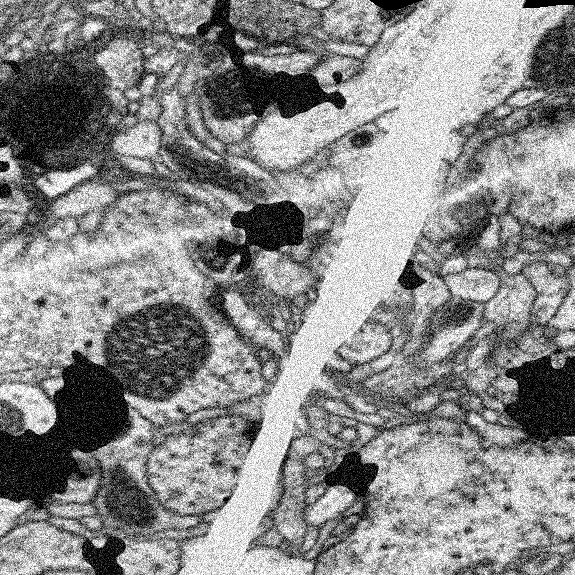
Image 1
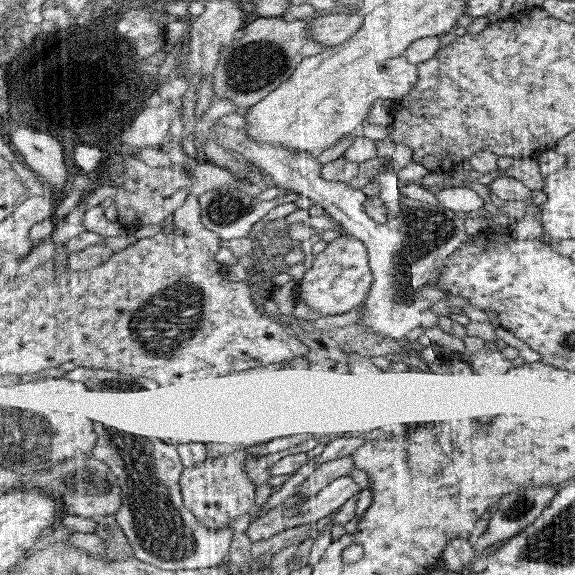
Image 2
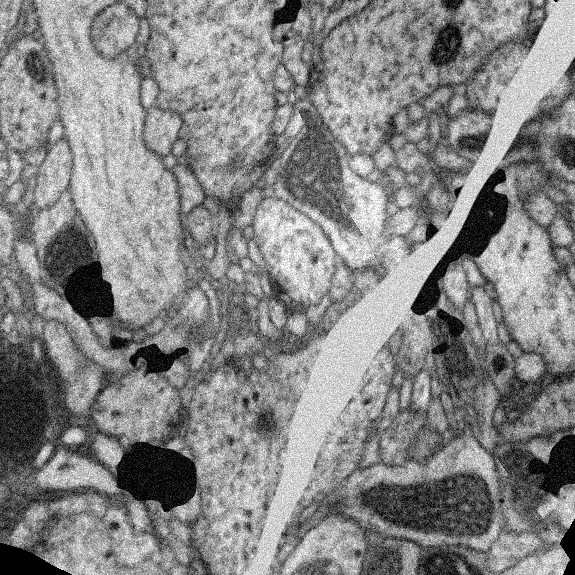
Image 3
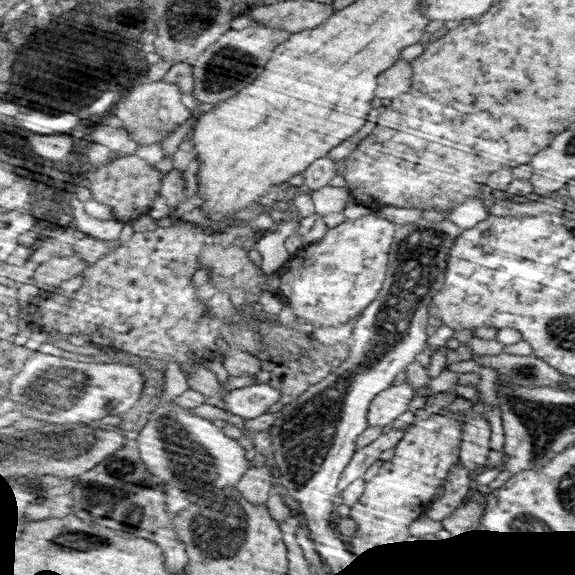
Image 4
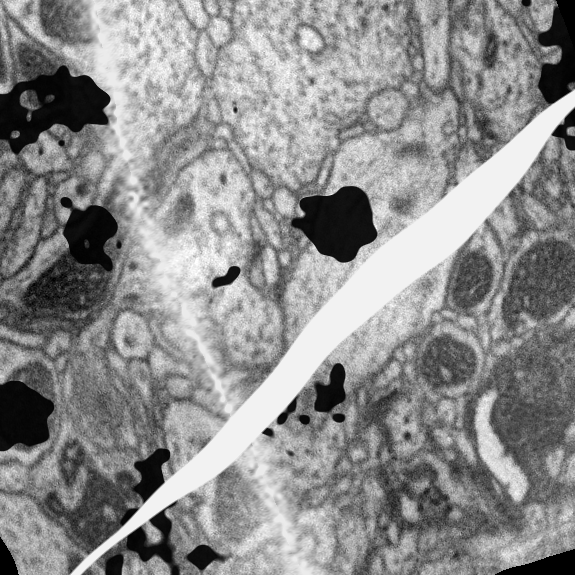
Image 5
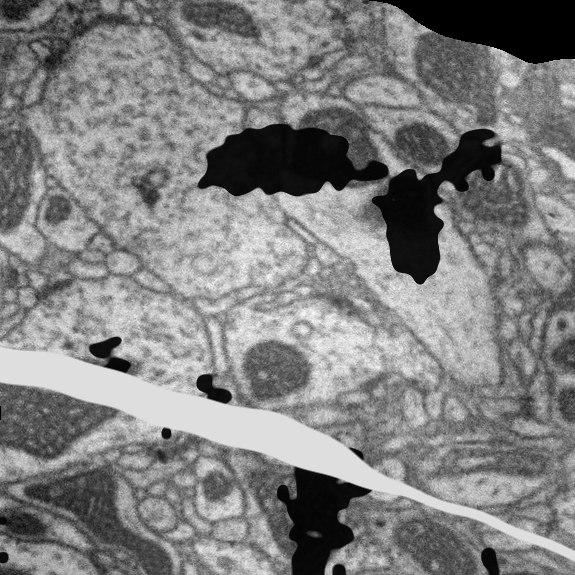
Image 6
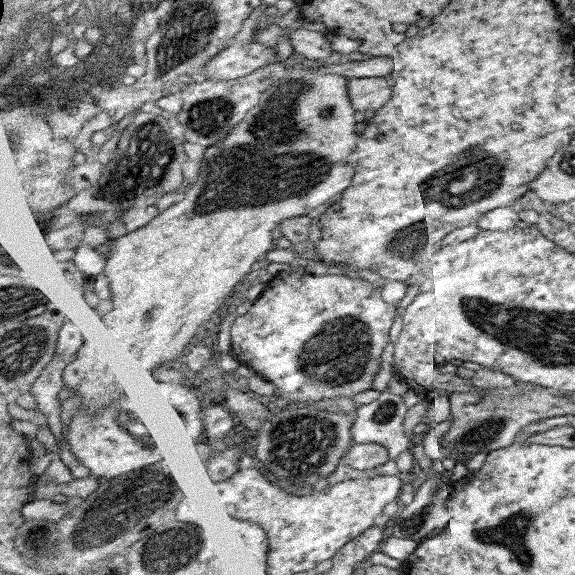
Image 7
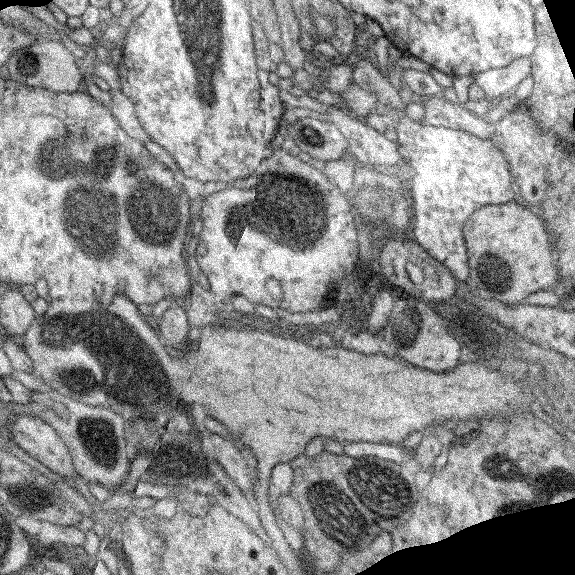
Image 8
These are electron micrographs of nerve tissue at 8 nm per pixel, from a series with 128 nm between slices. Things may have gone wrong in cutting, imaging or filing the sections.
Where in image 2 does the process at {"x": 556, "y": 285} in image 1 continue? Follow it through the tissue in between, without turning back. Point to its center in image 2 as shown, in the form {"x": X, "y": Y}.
{"x": 507, "y": 189}

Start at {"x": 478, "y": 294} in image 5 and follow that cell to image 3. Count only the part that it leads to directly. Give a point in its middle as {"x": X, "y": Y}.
{"x": 68, "y": 250}

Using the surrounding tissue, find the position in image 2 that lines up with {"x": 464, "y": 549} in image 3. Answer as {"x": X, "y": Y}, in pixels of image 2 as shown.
{"x": 127, "y": 546}

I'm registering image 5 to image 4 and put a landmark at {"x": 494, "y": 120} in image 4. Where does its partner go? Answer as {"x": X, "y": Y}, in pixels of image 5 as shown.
{"x": 298, "y": 20}

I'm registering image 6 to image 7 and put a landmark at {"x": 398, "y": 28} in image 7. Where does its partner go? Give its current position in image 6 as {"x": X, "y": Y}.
{"x": 242, "y": 87}

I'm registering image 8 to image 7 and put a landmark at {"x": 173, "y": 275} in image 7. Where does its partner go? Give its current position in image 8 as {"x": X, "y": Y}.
{"x": 264, "y": 385}

